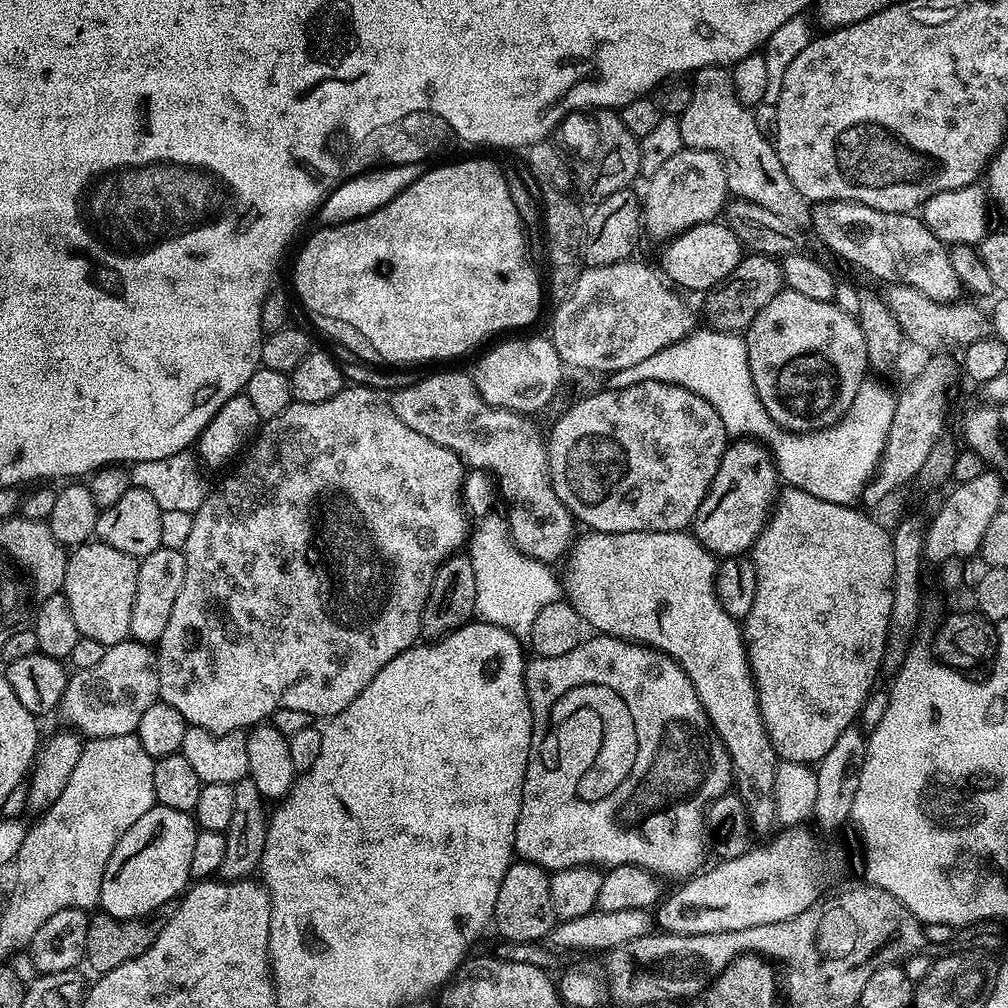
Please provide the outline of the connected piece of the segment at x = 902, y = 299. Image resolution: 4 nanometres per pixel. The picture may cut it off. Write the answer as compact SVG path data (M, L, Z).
M893 284L887 291L888 309L892 311L898 326L904 331L909 345L917 344L920 348L940 348L943 344L967 346L985 335L985 313L983 316L972 304L964 304L965 302L939 304L934 298L926 298L926 294L905 284Z

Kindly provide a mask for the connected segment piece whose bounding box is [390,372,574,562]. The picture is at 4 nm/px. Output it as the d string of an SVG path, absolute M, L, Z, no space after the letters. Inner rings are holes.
M436 372L433 376L424 376L416 384L393 391L390 403L394 414L398 414L398 418L410 426L410 430L418 430L422 438L430 438L430 442L438 442L438 446L454 450L454 454L458 454L469 469L489 470L495 474L499 495L501 492L512 503L512 509L506 512L506 519L512 540L520 551L530 558L545 562L553 562L556 558L558 560L567 551L574 534L574 517L554 494L548 473L548 449L545 441L536 438L521 413L487 404L476 390L475 379L464 372Z

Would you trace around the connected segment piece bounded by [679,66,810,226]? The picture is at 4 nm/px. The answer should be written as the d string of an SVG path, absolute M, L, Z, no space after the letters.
M724 66L699 69L691 85L690 106L679 115L683 147L713 152L720 157L726 170L728 190L733 197L754 202L793 226L807 225L810 220L809 201L798 194L794 182L786 178L786 170L782 170L782 162L778 162L775 143L760 133L752 117L753 109L740 103L732 88L731 71Z

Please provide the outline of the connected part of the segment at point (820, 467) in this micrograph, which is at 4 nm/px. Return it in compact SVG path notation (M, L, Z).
M693 331L678 342L650 354L638 366L611 373L608 388L625 388L647 380L677 384L710 402L722 418L729 437L752 437L766 446L785 485L801 488L826 502L851 505L880 467L880 456L894 418L896 396L880 384L866 382L854 394L854 402L836 424L816 431L795 432L780 428L766 412L756 393L748 365L748 341L734 332Z

